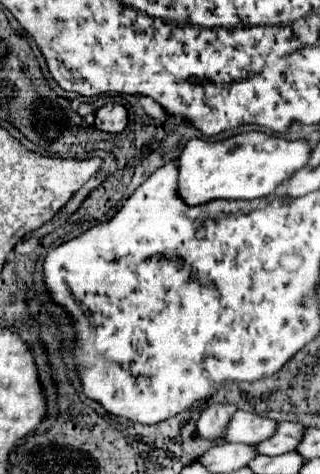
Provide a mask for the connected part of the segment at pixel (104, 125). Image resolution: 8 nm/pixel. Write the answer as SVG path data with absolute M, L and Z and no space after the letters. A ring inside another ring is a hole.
M105 104L95 112L95 128L109 134L119 134L127 126L127 110L121 104Z

